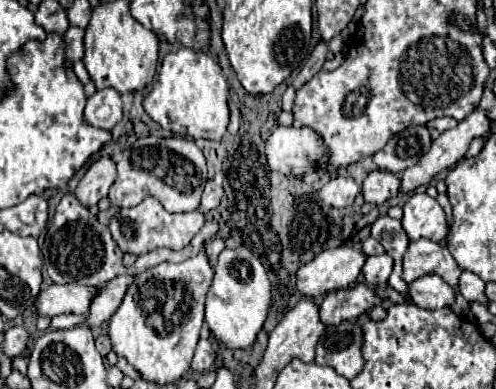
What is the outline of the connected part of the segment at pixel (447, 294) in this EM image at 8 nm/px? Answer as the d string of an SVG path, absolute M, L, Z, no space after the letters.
M438 275L420 277L408 287L412 301L422 309L440 309L446 305L450 307L456 301L456 289L448 287L448 283L444 283L444 279L440 279Z

